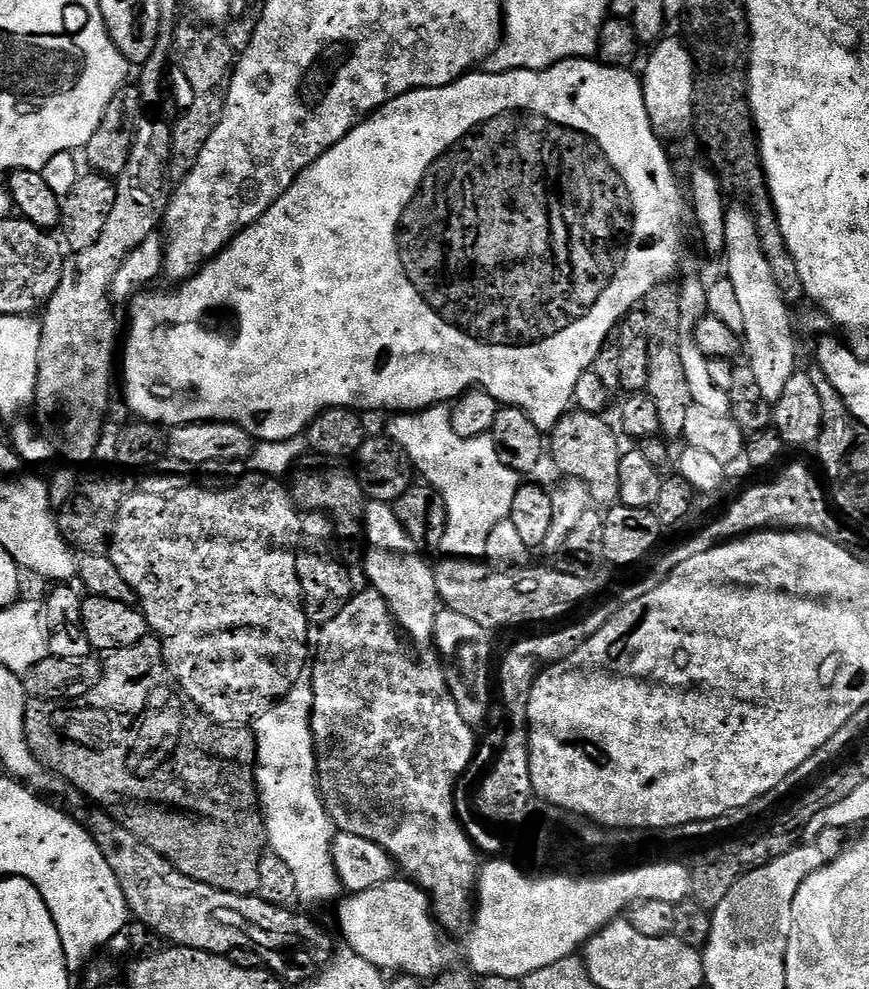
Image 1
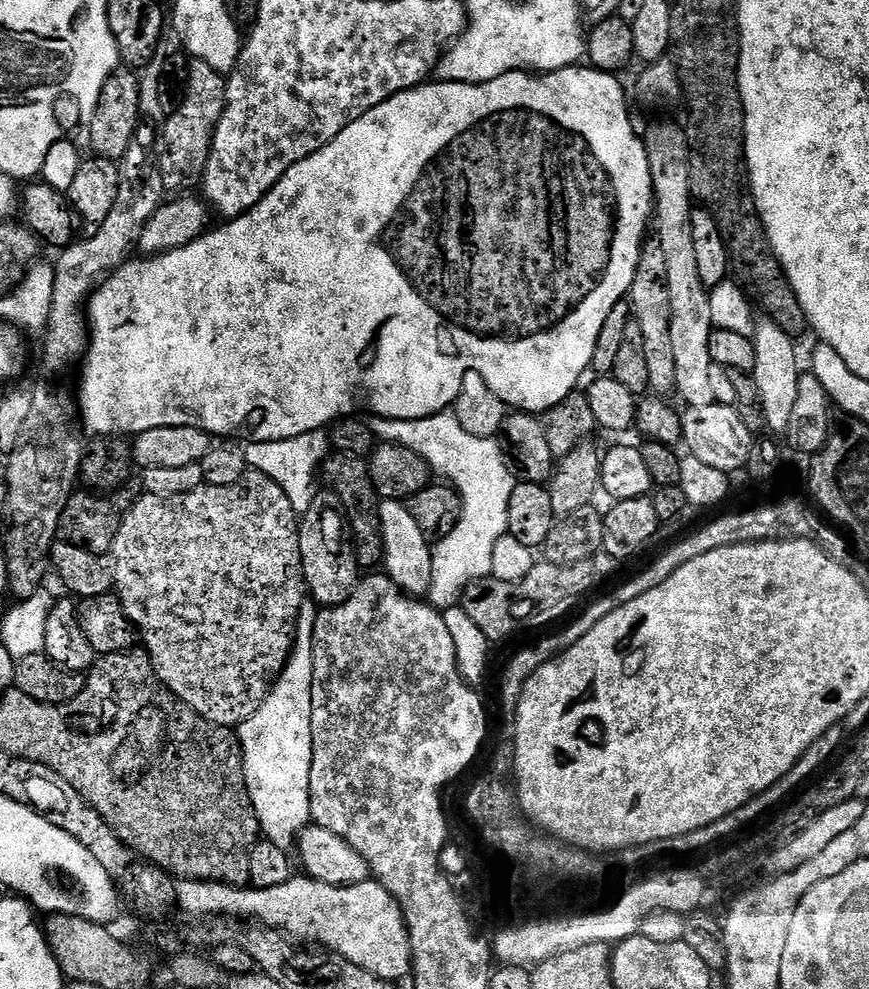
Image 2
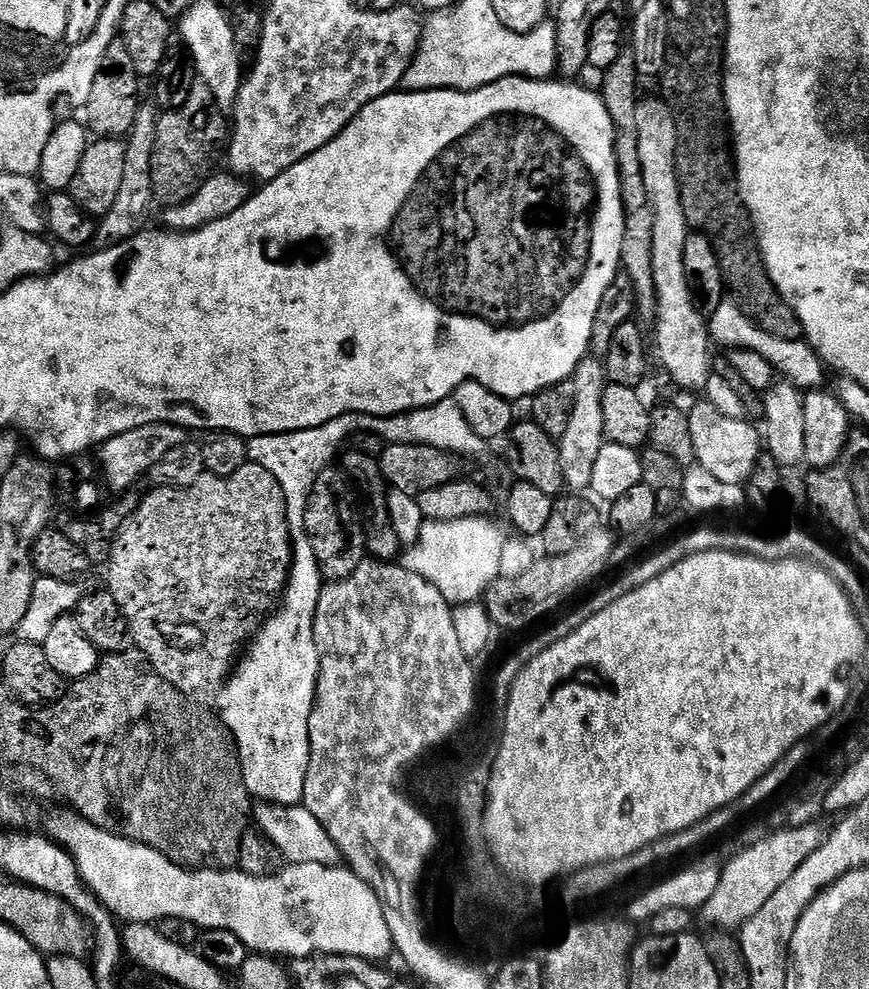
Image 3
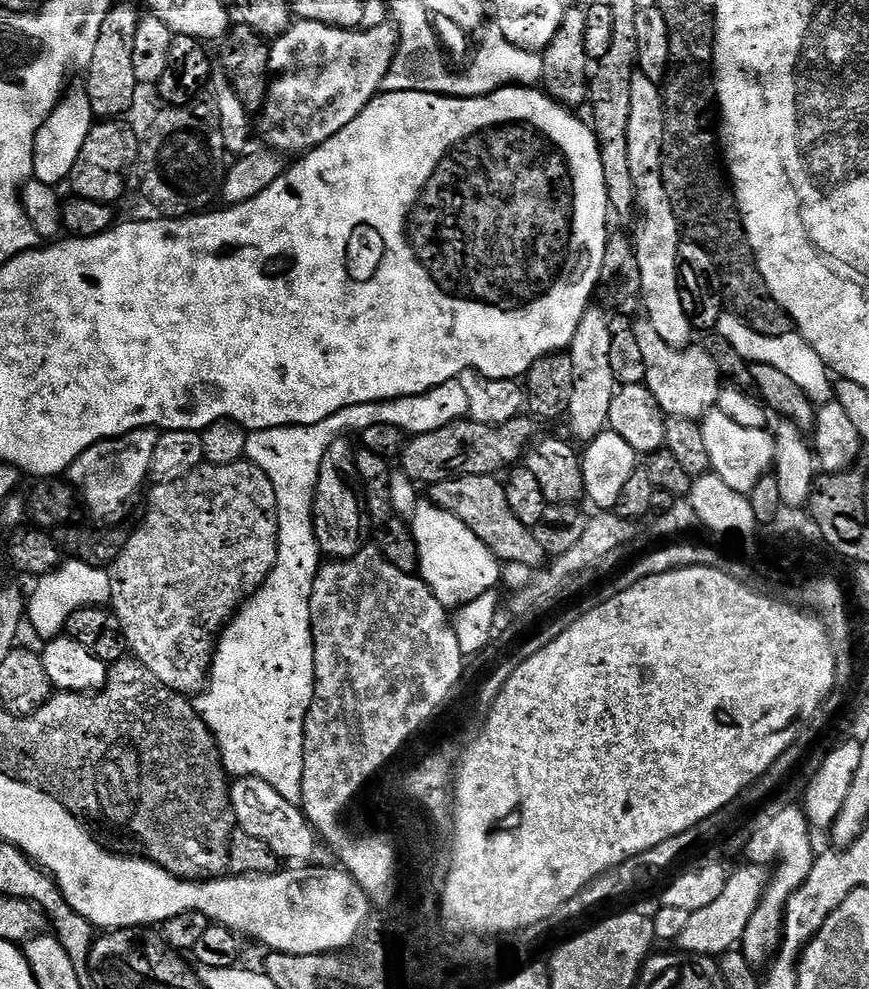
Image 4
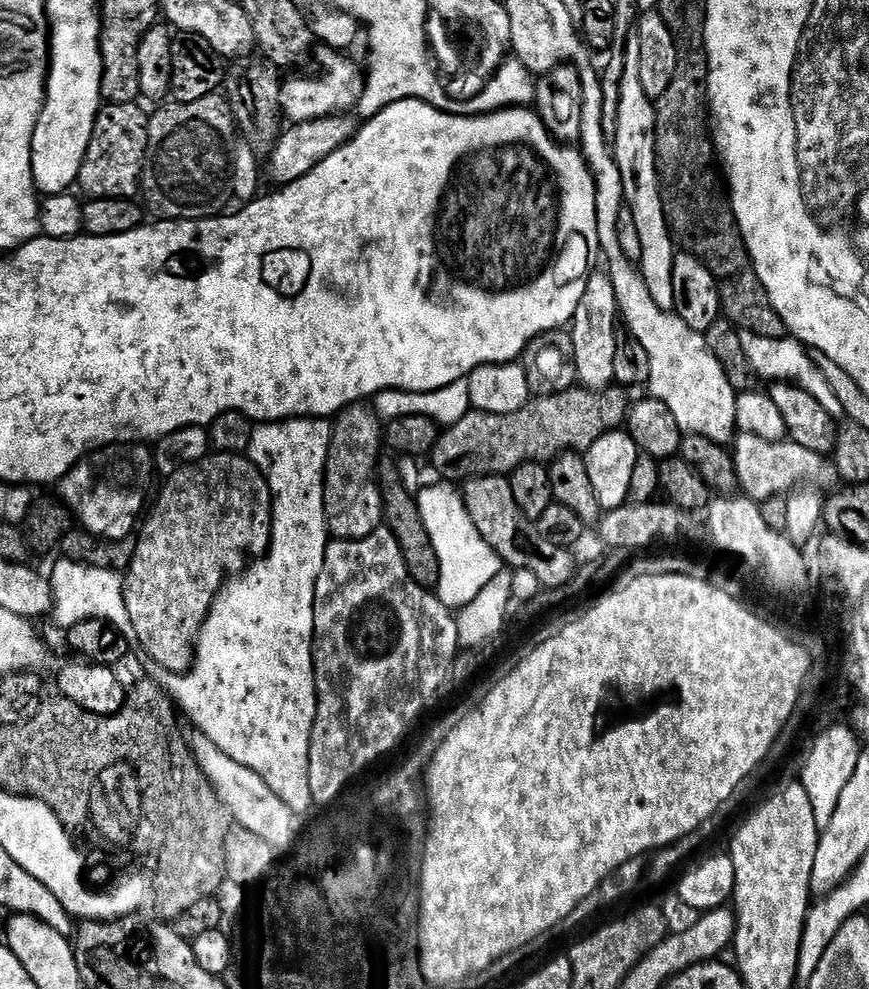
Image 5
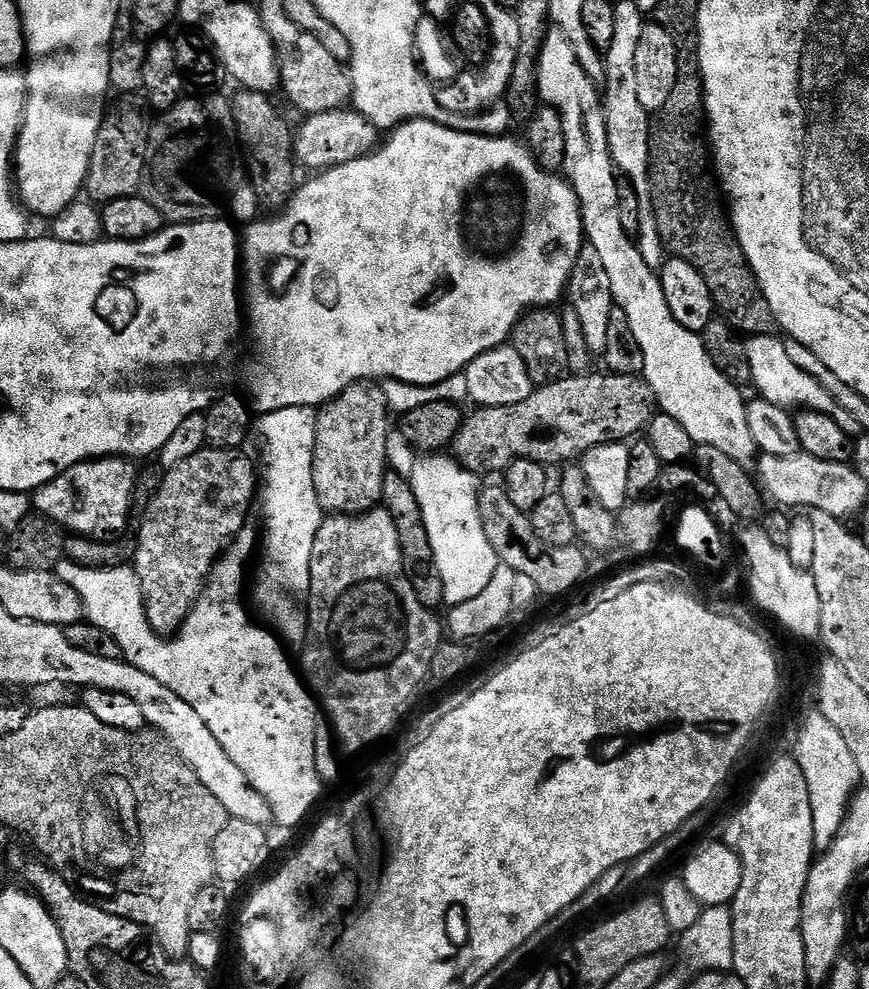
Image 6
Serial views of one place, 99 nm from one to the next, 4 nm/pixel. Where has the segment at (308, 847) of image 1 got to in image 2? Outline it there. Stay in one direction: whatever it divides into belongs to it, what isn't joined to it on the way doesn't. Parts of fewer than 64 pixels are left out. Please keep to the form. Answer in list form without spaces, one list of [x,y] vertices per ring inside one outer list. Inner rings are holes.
[[[305,602],[296,621],[294,647],[278,679],[271,685],[260,709],[239,725],[240,749],[244,752],[246,786],[260,820],[263,835],[282,849],[291,849],[301,828],[312,820],[310,810],[310,762],[312,761],[312,635],[317,609]]]

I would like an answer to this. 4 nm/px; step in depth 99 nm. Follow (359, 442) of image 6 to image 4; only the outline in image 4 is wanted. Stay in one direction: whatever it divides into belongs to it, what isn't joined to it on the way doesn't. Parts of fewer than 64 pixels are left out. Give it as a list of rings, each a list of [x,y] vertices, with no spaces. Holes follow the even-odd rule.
[[[344,438],[335,440],[324,452],[314,498],[314,530],[320,543],[320,551],[332,560],[349,560],[351,556],[363,550],[369,543],[372,526],[372,517],[368,515],[368,501],[364,499],[364,486],[360,482],[356,465],[357,449],[351,448],[346,441]]]

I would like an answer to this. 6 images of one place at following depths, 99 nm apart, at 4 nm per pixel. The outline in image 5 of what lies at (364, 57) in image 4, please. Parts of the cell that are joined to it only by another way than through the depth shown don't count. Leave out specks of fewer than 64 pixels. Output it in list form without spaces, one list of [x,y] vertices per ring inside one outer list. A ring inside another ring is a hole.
[[[317,47],[315,56],[320,67],[317,76],[292,76],[289,80],[287,77],[280,85],[280,111],[289,125],[348,114],[360,103],[366,79],[361,65],[359,68],[348,54],[334,48]]]

